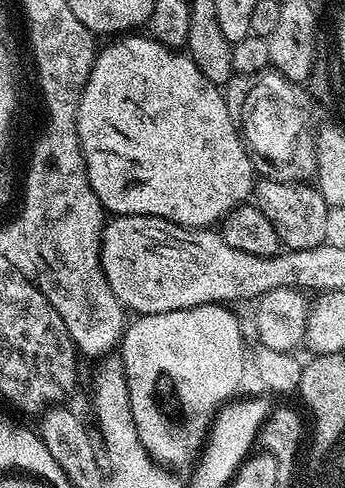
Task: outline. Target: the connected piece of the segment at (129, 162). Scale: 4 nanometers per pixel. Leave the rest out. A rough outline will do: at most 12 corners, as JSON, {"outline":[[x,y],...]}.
{"outline":[[146,33],[96,53],[104,211],[211,228],[253,194],[222,89]]}

